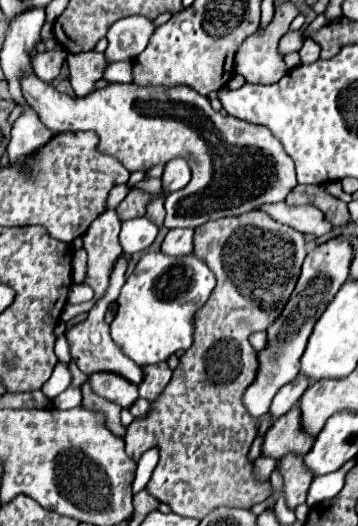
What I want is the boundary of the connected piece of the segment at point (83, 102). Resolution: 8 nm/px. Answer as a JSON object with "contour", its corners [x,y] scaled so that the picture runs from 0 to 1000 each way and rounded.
{"contour":[[[78,143],[78,150],[67,150],[61,158],[61,173],[78,196],[106,215],[112,230],[145,253],[173,253],[179,245],[263,249],[274,257],[274,287],[291,295],[318,295],[363,329],[430,314],[464,314],[492,298],[520,302],[536,325],[536,340],[508,363],[475,367],[464,375],[458,428],[469,435],[547,435],[581,420],[659,413],[726,390],[793,382],[799,371],[832,352],[816,302],[799,295],[788,272],[749,249],[749,241],[598,211],[587,188],[547,177],[525,162],[391,165],[374,158],[302,158],[291,169],[268,169],[240,184],[190,184],[184,177],[168,177],[145,162],[112,154],[101,143]]]}

